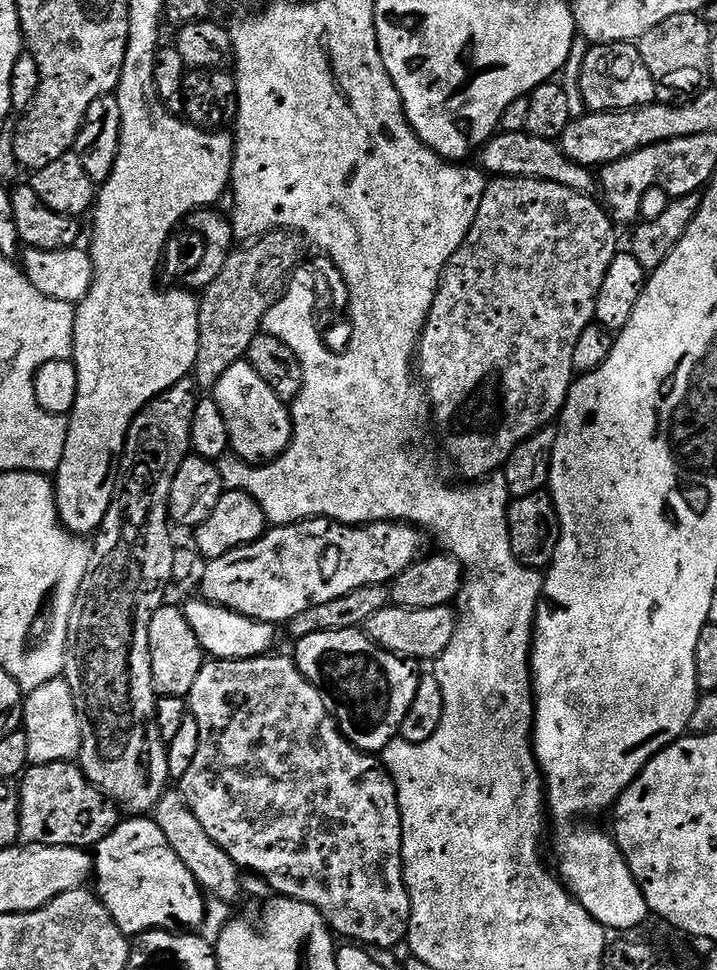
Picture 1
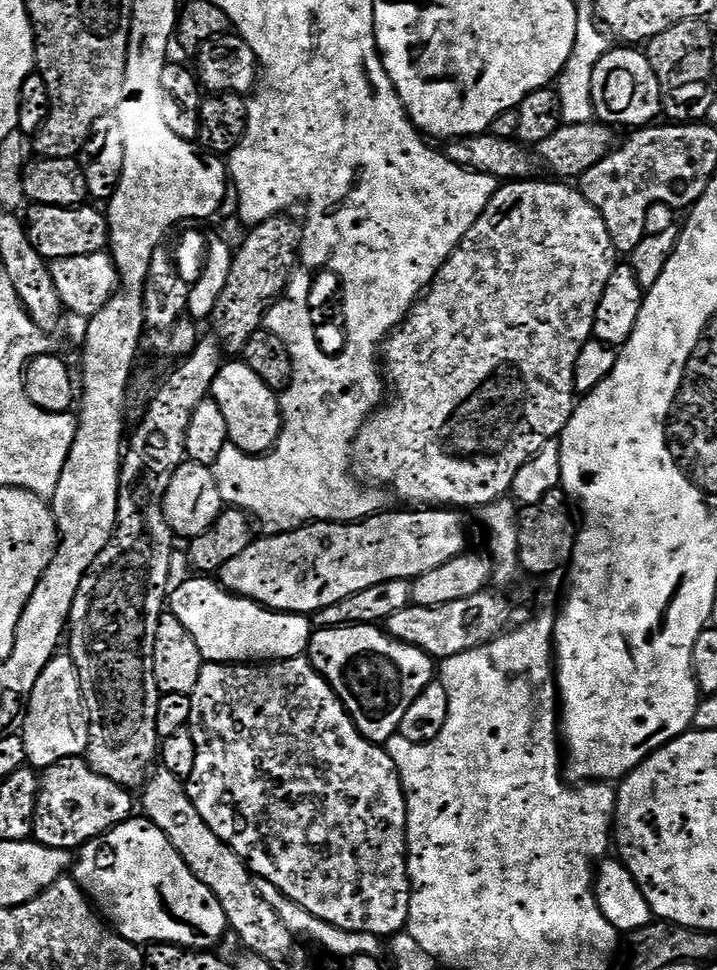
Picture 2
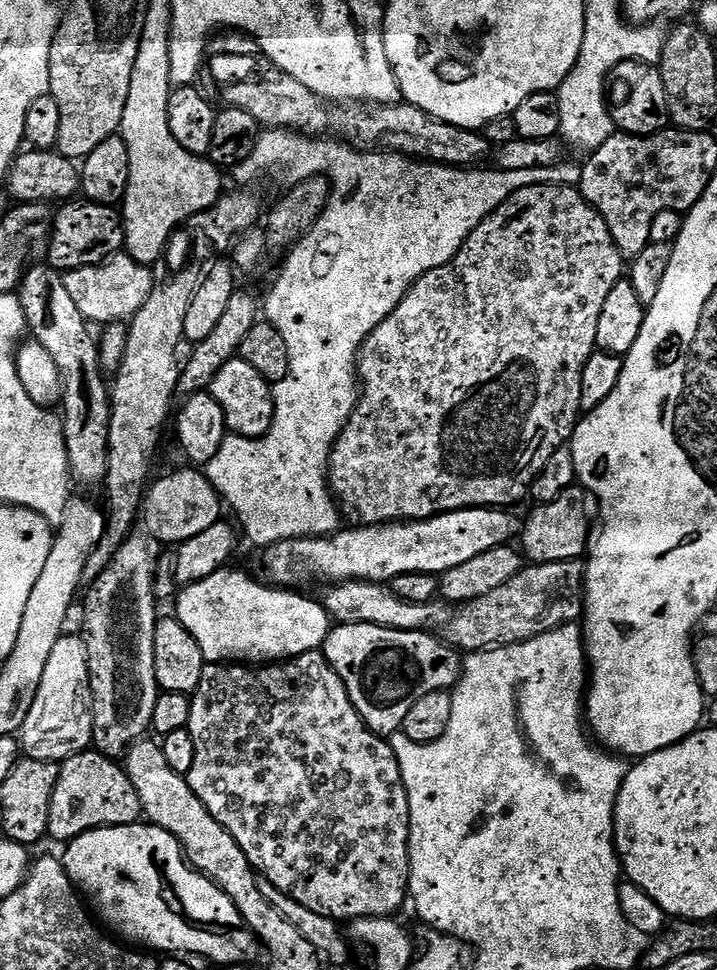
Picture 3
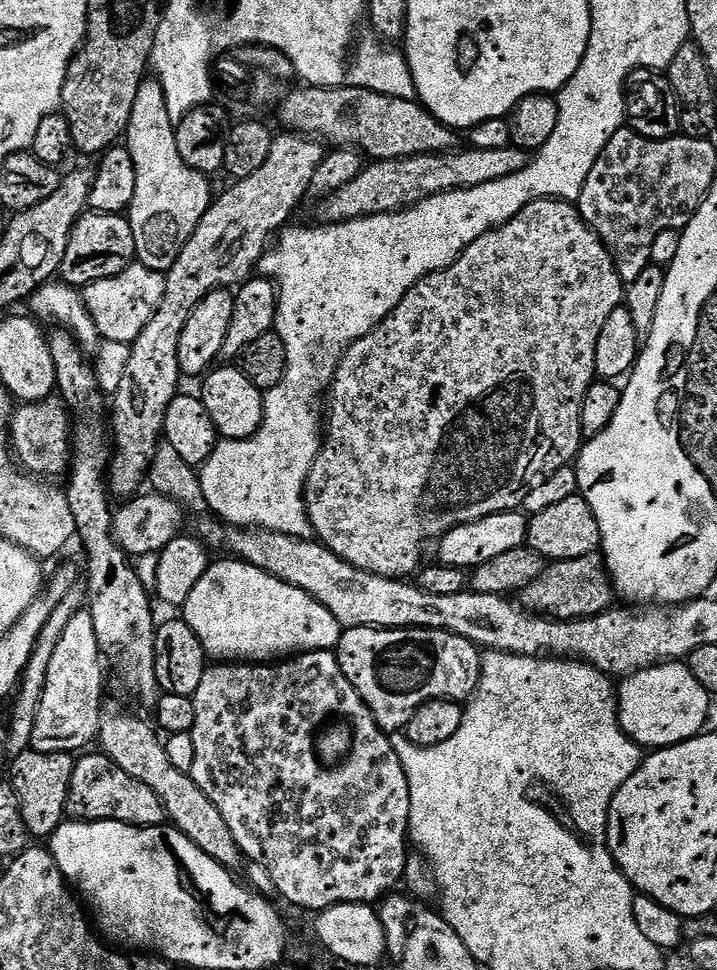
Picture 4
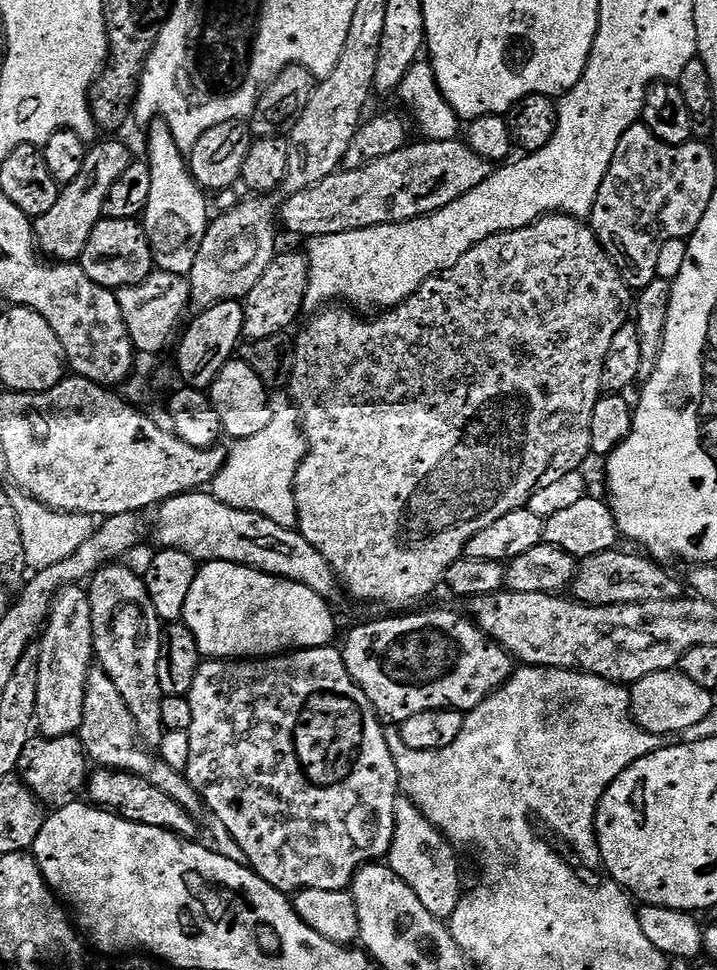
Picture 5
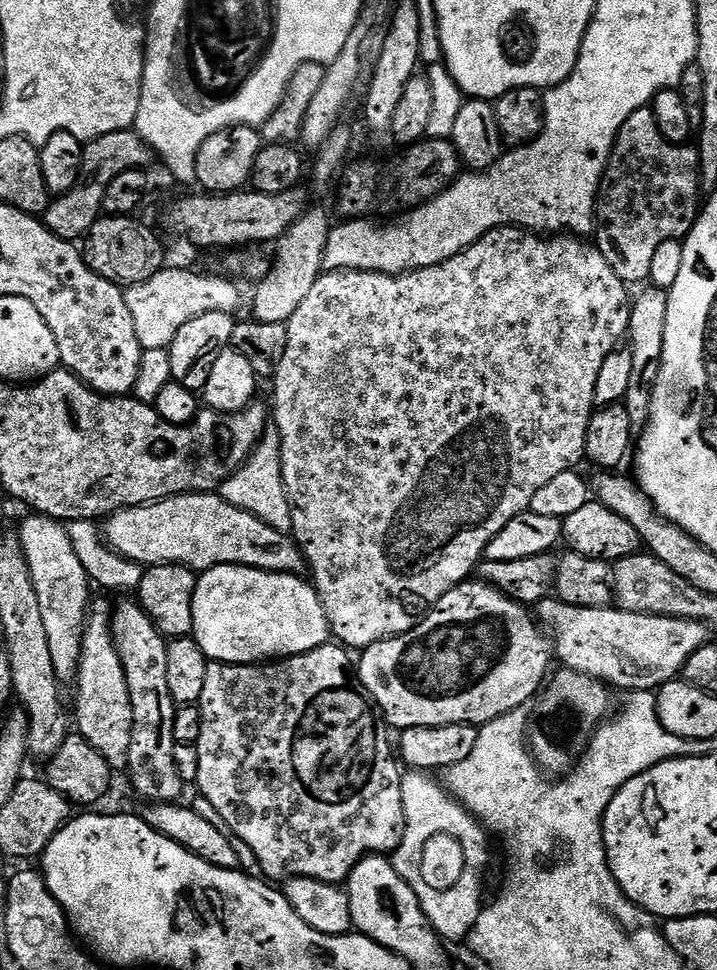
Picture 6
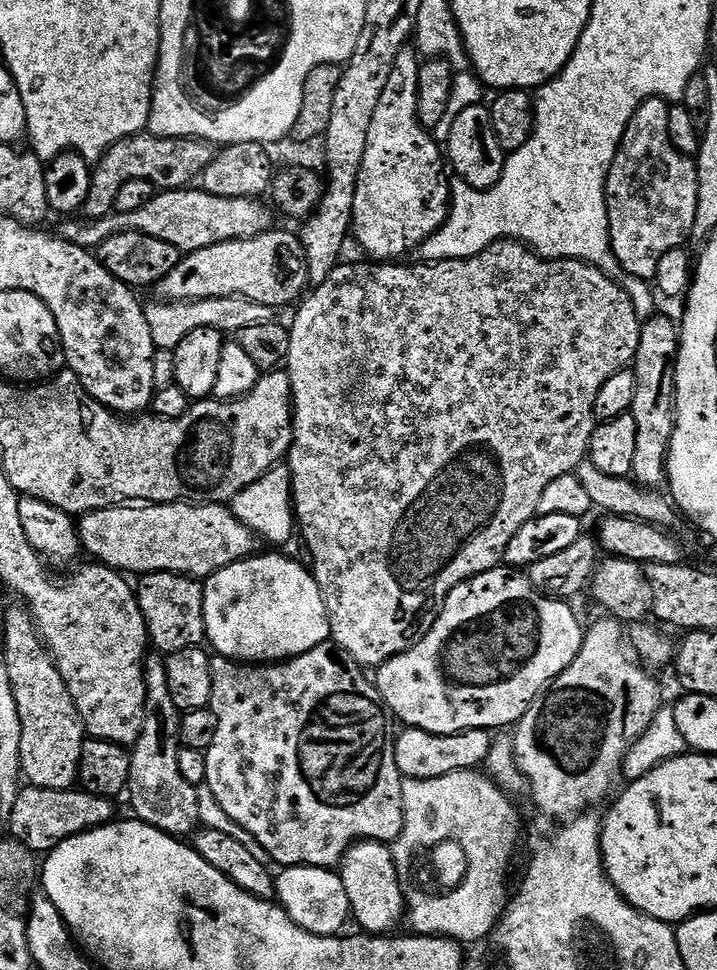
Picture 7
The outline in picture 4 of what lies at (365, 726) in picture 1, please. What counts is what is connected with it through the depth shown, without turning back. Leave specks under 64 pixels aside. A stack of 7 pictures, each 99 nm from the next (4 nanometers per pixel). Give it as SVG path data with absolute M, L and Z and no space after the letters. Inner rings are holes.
M346 628L334 651L342 674L374 714L376 725L389 734L404 730L423 704L432 700L467 701L480 684L481 649L471 640L441 628Z

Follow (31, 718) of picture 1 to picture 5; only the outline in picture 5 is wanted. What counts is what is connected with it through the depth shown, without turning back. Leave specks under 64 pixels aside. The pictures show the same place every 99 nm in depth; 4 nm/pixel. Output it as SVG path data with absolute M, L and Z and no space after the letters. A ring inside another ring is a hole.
M83 587L64 588L52 603L52 613L42 632L42 641L52 648L48 665L44 664L37 696L37 716L41 737L53 740L75 736L84 722L84 703L88 694L88 676L94 667L92 650L92 606Z

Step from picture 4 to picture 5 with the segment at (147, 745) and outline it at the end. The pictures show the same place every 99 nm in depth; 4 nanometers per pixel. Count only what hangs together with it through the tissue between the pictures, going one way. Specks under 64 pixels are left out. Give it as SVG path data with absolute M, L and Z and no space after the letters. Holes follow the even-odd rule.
M99 666L93 667L91 675L88 676L88 694L84 710L84 722L78 735L89 757L95 763L97 760L100 768L114 768L118 772L140 776L146 782L158 786L158 790L170 794L170 798L174 798L174 802L178 802L178 806L182 806L191 816L199 817L200 811L205 811L206 805L201 793L196 791L187 775L171 769L155 751L149 750L142 743L134 718L126 702L122 702L122 694L118 694L118 686L114 686L112 679Z

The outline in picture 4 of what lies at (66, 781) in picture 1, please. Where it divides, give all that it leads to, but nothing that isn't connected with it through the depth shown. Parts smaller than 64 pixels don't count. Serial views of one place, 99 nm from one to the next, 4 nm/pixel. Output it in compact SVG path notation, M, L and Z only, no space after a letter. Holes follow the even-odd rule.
M103 754L81 755L74 766L70 782L67 815L72 820L117 820L136 828L158 828L165 823L162 802L146 782L130 778L112 759Z

